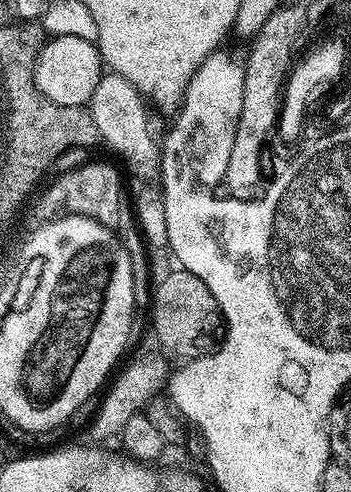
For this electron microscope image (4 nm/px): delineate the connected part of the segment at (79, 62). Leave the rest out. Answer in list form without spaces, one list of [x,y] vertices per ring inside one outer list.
[[[50,36],[43,43],[34,63],[34,84],[38,93],[60,106],[80,108],[89,105],[103,75],[104,61],[97,43],[75,36]]]

